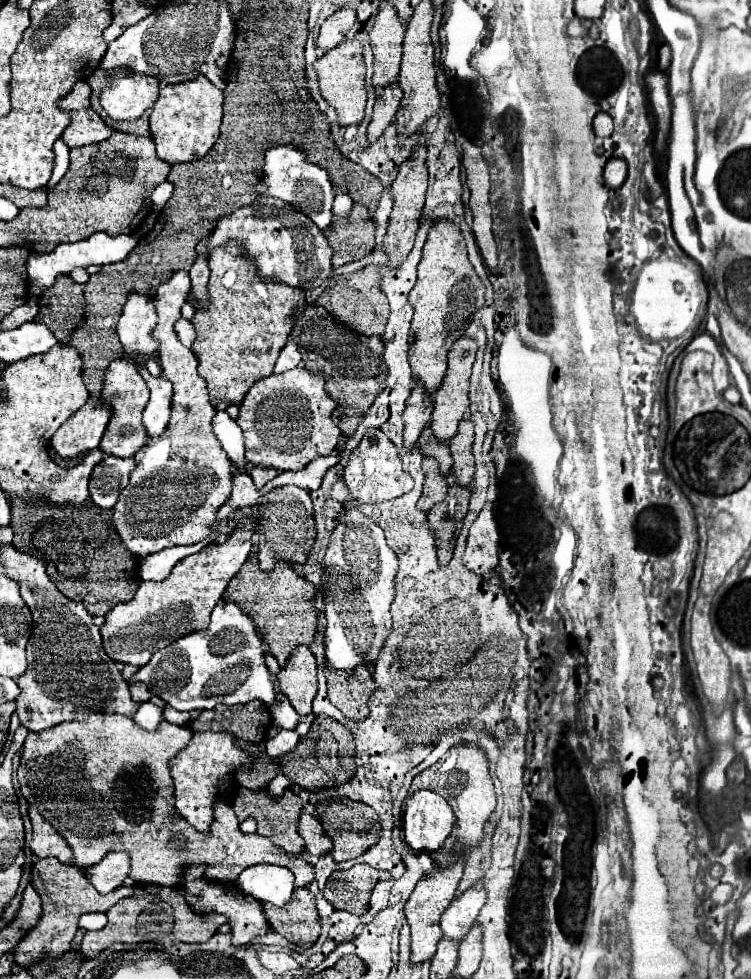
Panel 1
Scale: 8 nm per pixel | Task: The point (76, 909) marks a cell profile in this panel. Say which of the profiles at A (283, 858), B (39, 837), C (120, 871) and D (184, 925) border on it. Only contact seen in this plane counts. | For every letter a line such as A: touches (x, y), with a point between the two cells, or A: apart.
A: touches (78, 868)
B: touches (57, 858)
C: touches (95, 887)
D: touches (121, 898)

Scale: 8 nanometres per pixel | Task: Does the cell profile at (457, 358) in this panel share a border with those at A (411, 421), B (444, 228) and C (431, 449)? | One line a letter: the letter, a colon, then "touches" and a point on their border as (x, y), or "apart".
A: touches (431, 411)
B: touches (446, 365)
C: touches (435, 436)

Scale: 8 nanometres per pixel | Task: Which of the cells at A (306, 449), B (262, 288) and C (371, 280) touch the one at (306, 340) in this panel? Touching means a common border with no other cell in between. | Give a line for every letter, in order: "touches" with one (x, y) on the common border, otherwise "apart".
A: touches (327, 394)
B: touches (292, 320)
C: touches (345, 324)

